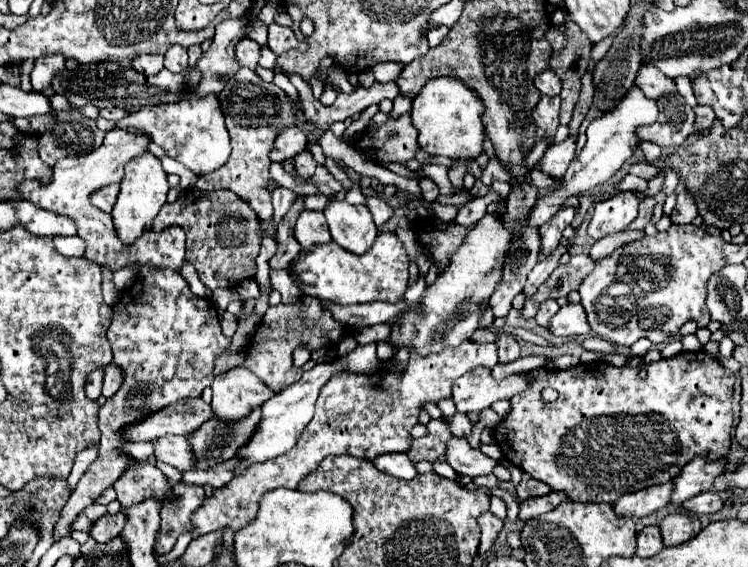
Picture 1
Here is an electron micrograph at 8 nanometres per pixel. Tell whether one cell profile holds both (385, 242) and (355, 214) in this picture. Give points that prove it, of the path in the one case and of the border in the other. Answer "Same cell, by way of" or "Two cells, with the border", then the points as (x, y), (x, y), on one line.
Two cells, with the border (331, 240), (336, 241), (342, 249), (350, 251), (351, 254), (361, 255), (374, 244), (379, 234)

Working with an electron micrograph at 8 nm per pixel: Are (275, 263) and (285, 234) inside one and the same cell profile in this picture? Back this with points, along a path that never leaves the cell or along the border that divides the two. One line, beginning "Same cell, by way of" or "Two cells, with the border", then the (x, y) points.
Same cell, by way of (276, 259)

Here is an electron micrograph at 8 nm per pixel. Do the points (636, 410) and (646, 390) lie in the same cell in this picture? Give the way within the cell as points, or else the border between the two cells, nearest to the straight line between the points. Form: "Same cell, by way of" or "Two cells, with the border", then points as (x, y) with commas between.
Same cell, by way of (631, 405)

